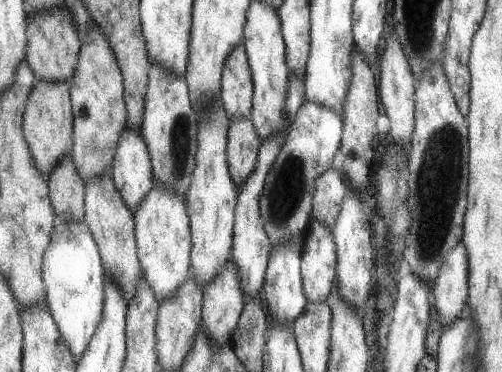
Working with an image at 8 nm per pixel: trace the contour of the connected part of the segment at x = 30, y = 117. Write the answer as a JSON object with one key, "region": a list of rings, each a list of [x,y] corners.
{"region":[[[36,79],[32,93],[28,95],[28,103],[24,109],[24,121],[22,129],[30,155],[34,160],[34,165],[38,167],[38,171],[42,173],[42,177],[48,181],[50,171],[54,169],[54,165],[64,157],[70,155],[72,157],[72,148],[74,145],[73,133],[73,109],[69,87],[71,84],[50,83],[50,81],[39,81]]]}

